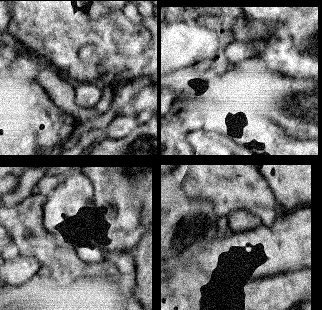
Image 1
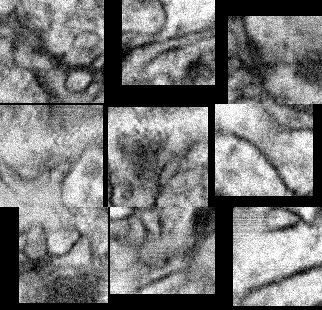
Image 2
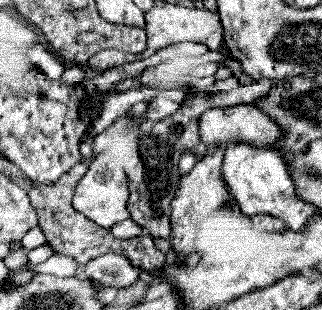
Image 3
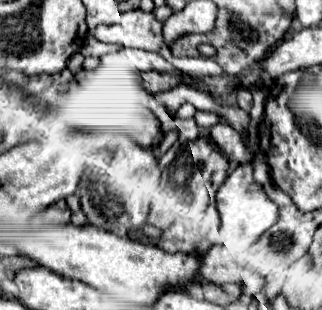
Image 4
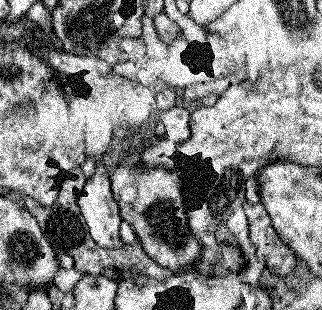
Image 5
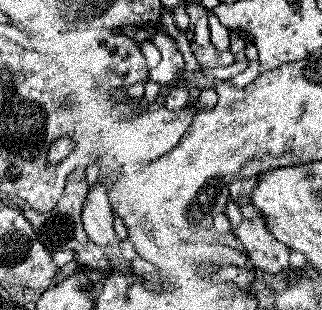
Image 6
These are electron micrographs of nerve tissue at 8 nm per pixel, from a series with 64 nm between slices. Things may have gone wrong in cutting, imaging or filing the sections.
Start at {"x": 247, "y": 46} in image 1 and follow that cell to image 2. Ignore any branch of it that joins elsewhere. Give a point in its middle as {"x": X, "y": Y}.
{"x": 238, "y": 80}

